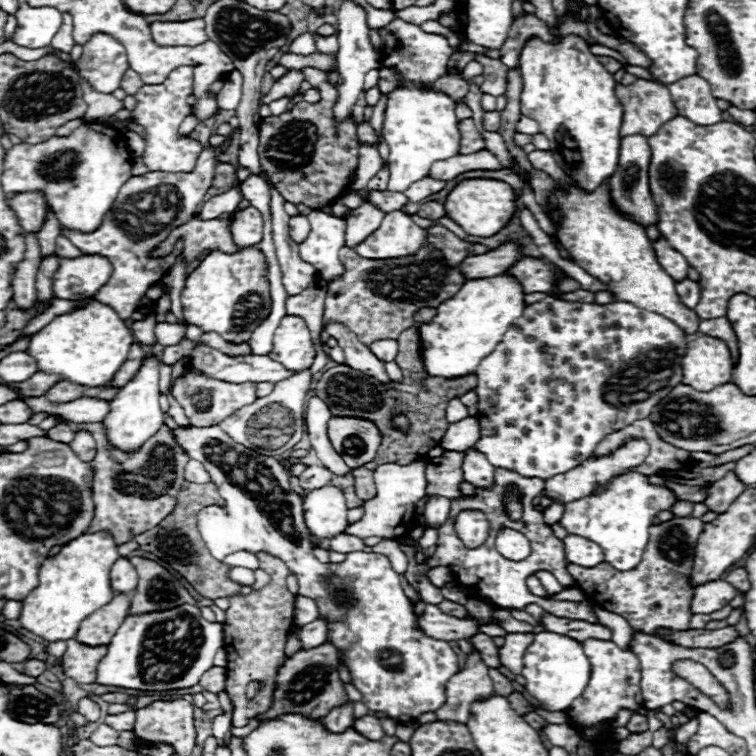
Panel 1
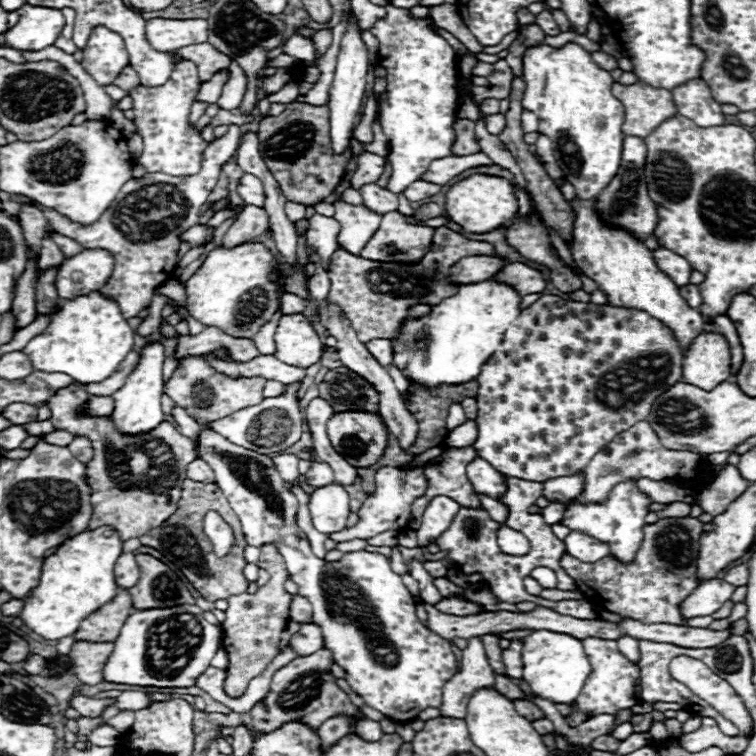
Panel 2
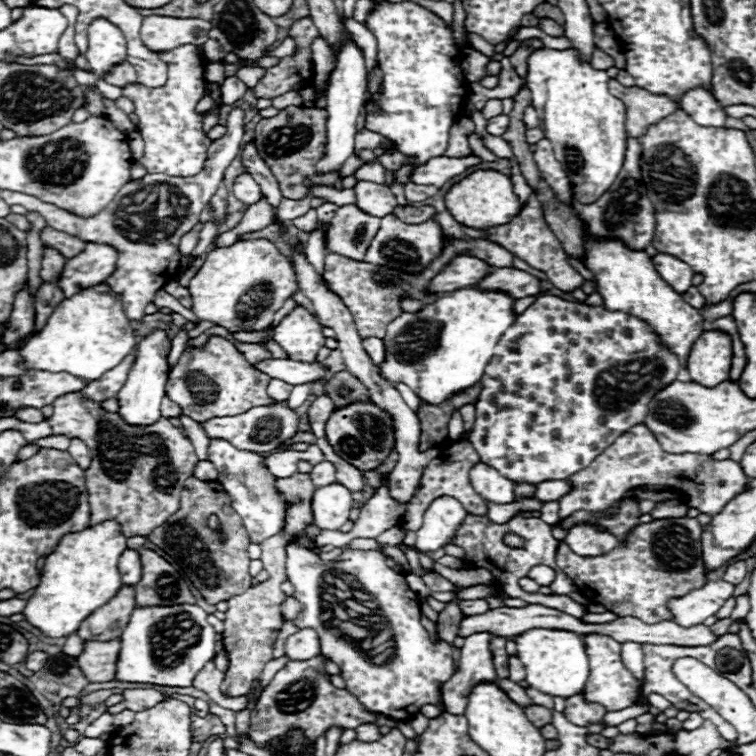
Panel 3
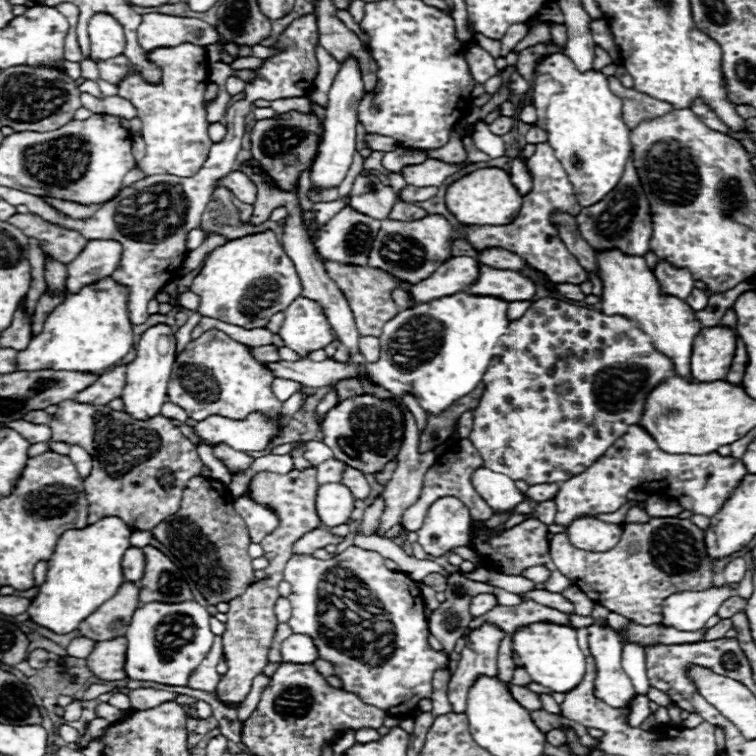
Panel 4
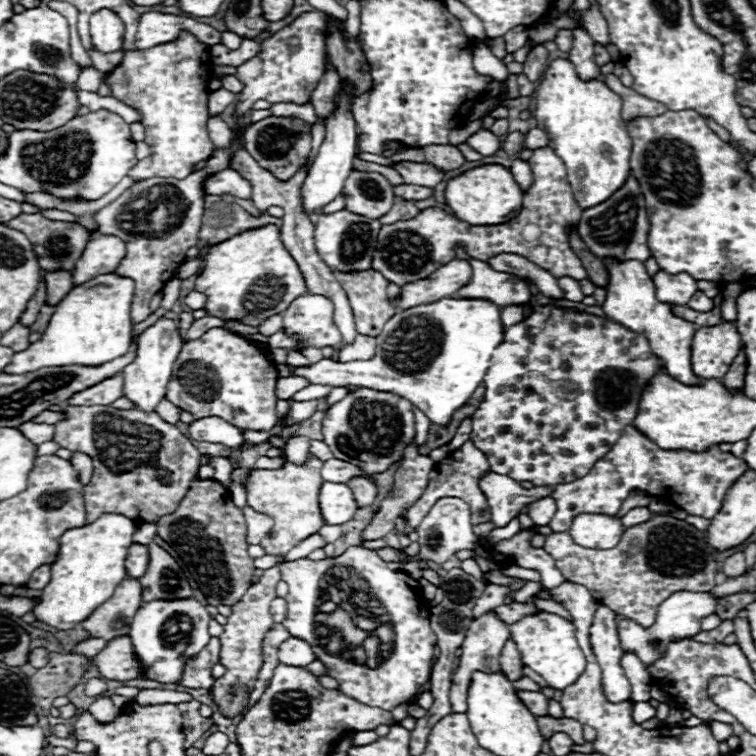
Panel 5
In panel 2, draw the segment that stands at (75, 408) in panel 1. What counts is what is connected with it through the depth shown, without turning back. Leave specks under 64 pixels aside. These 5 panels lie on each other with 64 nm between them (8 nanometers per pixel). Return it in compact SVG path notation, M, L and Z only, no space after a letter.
M90 396L86 400L86 404L82 406L82 416L110 416L114 410L114 404L112 404L112 398L102 398L102 396Z

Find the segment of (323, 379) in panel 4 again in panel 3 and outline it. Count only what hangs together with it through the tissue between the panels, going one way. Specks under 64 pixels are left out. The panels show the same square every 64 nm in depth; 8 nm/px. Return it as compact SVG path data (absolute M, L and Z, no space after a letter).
M268 358L268 360L256 362L254 368L268 374L270 378L278 378L278 380L292 384L292 386L314 382L316 378L320 378L324 374L324 368L320 362L298 364L292 360L278 360L278 358Z

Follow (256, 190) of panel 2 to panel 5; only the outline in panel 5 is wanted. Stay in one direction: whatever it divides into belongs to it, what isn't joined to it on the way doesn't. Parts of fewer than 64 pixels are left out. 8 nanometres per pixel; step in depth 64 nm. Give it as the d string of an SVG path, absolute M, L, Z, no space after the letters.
M224 170L206 180L208 194L232 194L232 196L252 196L252 186L236 170Z

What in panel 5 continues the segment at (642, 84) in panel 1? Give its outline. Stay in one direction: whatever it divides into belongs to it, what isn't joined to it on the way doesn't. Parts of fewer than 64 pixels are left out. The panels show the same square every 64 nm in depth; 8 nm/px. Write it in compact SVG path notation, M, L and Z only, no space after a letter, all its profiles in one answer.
M614 74L606 76L606 84L614 94L618 94L622 98L622 118L624 118L624 122L630 122L630 120L640 118L640 116L660 116L662 112L668 110L664 104L650 100L650 98L634 92L632 88L626 88Z

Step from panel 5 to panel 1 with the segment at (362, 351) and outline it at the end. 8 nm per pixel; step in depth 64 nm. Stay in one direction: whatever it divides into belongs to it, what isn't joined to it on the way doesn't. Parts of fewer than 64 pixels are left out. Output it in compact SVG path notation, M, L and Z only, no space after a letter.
M378 340L374 344L370 344L370 350L374 352L374 356L378 356L382 362L390 362L396 358L398 354L398 342L396 340Z

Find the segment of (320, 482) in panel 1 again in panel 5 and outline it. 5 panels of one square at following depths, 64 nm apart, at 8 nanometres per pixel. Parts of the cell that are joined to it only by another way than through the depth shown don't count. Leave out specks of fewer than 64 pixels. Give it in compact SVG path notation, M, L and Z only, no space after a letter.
M338 458L326 460L322 464L322 472L320 472L320 476L322 476L324 482L346 482L346 480L350 480L350 476L358 476L358 474L370 478L360 468L356 468L354 464L348 464L348 462L338 460Z

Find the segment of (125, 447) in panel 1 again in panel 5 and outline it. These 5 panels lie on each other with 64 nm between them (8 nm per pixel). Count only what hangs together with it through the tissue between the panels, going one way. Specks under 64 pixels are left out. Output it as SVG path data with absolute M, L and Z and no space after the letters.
M160 318L156 324L148 326L138 336L138 354L132 364L124 368L124 396L134 404L134 410L140 412L154 412L158 402L166 398L166 386L172 374L172 364L178 358L182 348L182 340L178 334L178 326L172 320Z

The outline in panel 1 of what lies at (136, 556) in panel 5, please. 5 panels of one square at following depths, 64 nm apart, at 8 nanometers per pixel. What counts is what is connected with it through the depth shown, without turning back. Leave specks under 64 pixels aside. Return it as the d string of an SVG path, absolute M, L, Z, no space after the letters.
M120 558L110 572L110 588L116 594L128 594L138 584L138 574L134 572L134 566L128 558Z

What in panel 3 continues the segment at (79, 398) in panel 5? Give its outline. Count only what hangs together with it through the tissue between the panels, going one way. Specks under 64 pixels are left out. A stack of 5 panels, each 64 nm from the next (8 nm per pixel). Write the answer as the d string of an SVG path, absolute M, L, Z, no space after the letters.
M134 354L126 356L126 360L122 360L122 364L118 364L118 368L112 368L110 372L106 372L106 376L102 376L102 380L88 382L86 388L82 388L82 394L92 398L94 402L102 402L106 398L114 398L120 392L120 388L124 386L126 376L128 376L134 360L136 360Z

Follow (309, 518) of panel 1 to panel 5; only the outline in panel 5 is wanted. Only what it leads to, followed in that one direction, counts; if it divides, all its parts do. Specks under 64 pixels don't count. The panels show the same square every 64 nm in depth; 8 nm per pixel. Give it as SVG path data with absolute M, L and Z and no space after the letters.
M322 484L320 488L320 512L326 524L344 524L354 518L358 504L348 484Z

